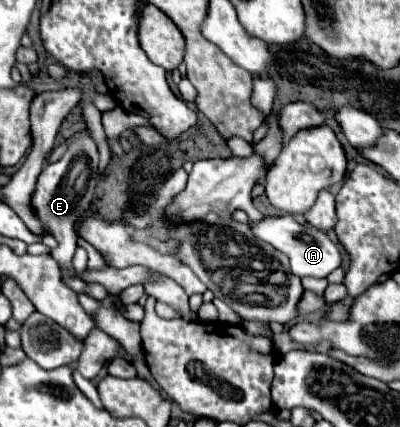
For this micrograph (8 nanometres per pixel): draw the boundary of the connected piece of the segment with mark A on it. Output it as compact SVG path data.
M264 216L258 222L250 222L250 228L254 230L254 236L260 240L272 244L276 250L286 254L292 264L292 272L296 276L314 276L314 278L326 278L334 268L342 264L338 246L318 228L314 226L302 226L292 216Z

